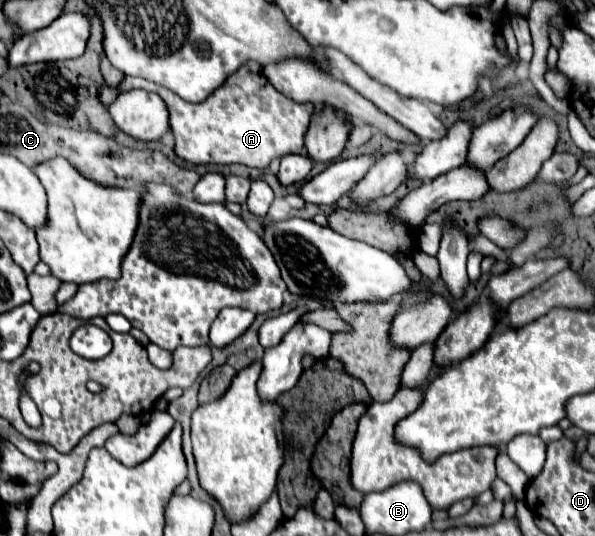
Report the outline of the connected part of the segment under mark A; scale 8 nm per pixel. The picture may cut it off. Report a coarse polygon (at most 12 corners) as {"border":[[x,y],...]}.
{"border":[[244,62],[190,104],[126,76],[170,112],[174,150],[194,164],[266,168],[302,154],[312,104],[296,104]]}

